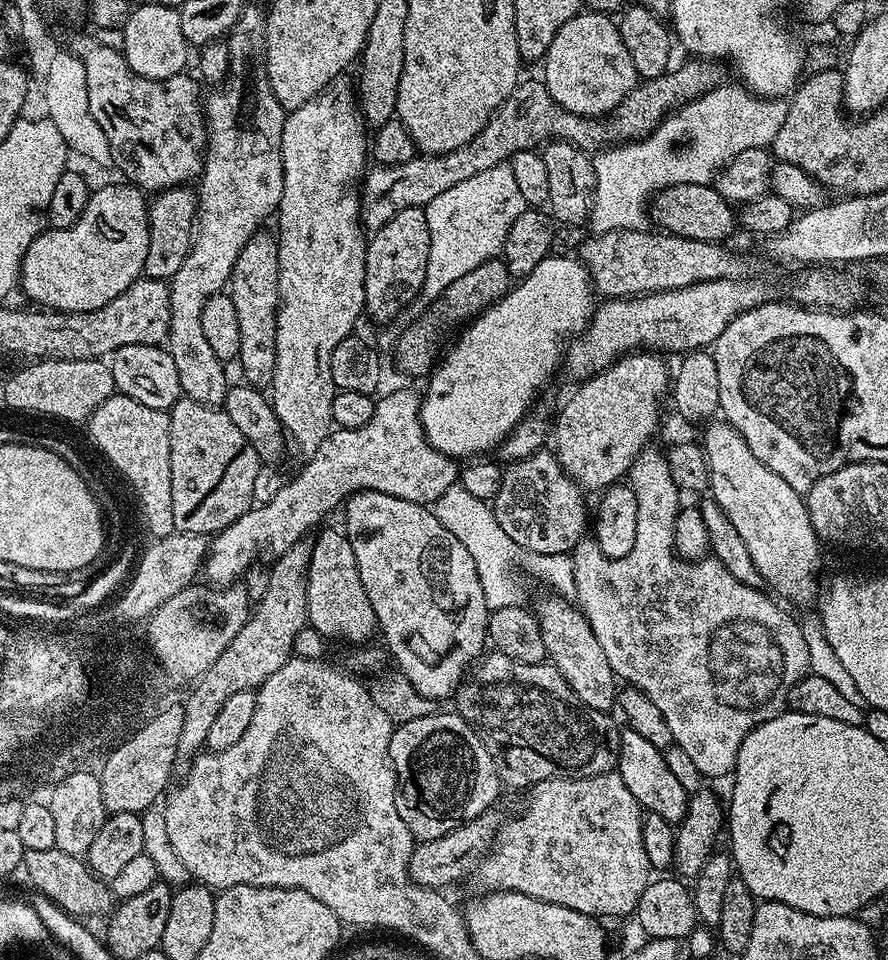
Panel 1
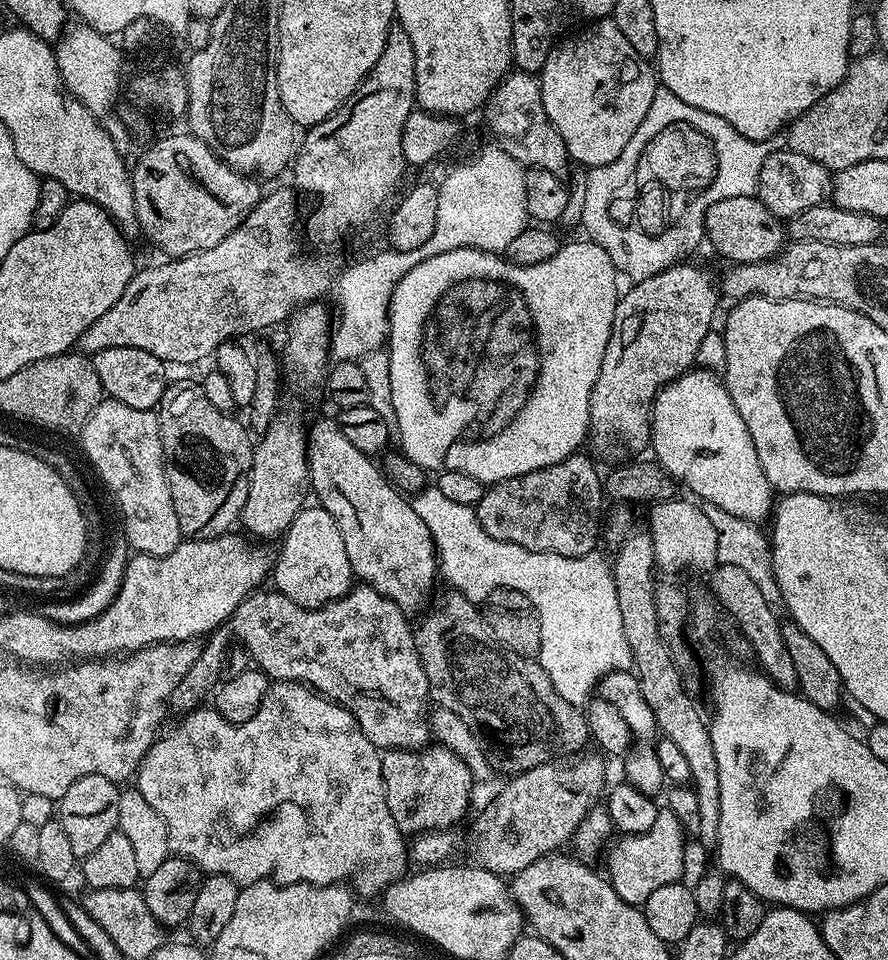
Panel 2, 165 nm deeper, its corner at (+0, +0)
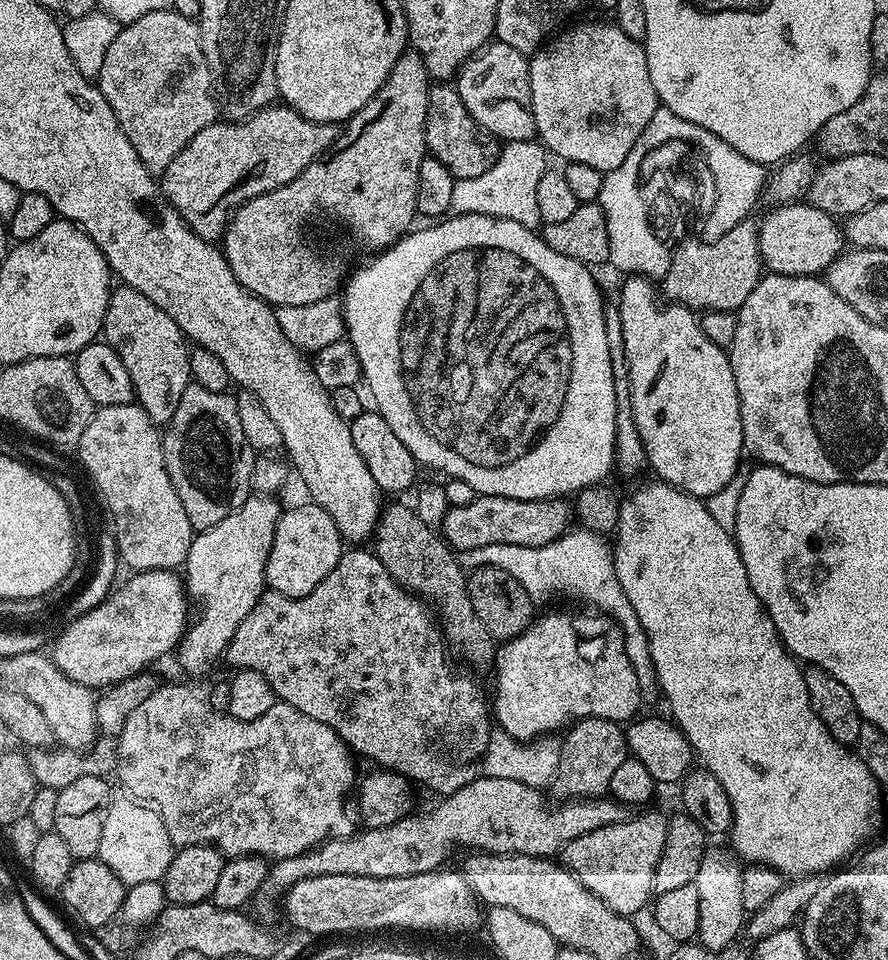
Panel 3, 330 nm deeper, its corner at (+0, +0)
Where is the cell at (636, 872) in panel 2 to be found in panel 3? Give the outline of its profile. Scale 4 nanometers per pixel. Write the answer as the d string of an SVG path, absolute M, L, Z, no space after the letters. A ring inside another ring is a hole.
M648 812L645 816L635 816L614 826L590 830L590 834L582 834L582 838L574 838L562 853L563 863L576 875L578 882L586 886L586 890L594 893L619 916L629 918L642 911L648 899L648 903L653 899L654 870L658 866L658 858L662 858L668 829L667 815Z

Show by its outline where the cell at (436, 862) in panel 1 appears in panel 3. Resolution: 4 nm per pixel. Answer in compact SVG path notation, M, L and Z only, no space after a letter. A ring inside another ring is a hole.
M587 716L571 725L568 733L563 733L560 741L560 765L556 771L554 788L561 792L561 797L574 800L594 800L603 797L610 786L610 777L618 771L624 760L629 759L628 738L625 729L615 720Z

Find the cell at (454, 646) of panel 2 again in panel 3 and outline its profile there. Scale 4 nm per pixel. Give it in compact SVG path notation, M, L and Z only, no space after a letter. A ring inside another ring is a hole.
M385 503L380 510L380 520L376 524L374 533L374 551L376 557L386 566L390 578L398 582L406 591L412 595L423 598L435 611L440 611L439 619L442 621L442 631L449 641L456 643L456 648L460 651L460 656L464 660L469 660L472 664L491 665L494 660L494 641L492 636L482 626L482 622L474 614L474 606L470 606L470 594L468 593L468 581L465 569L458 559L457 553L449 548L447 540L433 525L422 522L411 507L404 504Z

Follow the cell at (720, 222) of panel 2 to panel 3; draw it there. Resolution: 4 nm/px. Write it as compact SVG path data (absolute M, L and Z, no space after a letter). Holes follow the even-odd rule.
M793 202L769 207L769 212L758 220L756 241L760 247L760 259L769 273L778 276L820 276L830 267L845 247L846 241L837 217L818 210L807 202Z

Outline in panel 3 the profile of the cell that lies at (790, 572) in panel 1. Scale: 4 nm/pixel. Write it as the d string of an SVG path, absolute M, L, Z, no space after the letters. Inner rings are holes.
M639 274L629 275L625 280L628 281L620 288L618 307L621 312L622 338L625 339L625 354L629 364L630 406L633 408L634 424L637 427L642 446L645 448L647 467L651 470L653 468L656 471L653 473L659 479L663 480L664 483L672 484L674 487L690 493L691 496L707 498L718 494L718 490L722 490L722 486L726 486L741 471L740 456L743 457L745 455L738 386L734 382L734 370L732 369L732 363L728 361L728 353L725 349L714 346L714 342L710 342L710 338L706 338L706 334L702 334L700 316L693 309L688 308L685 304L677 304L675 302L658 304L652 298L653 281Z

